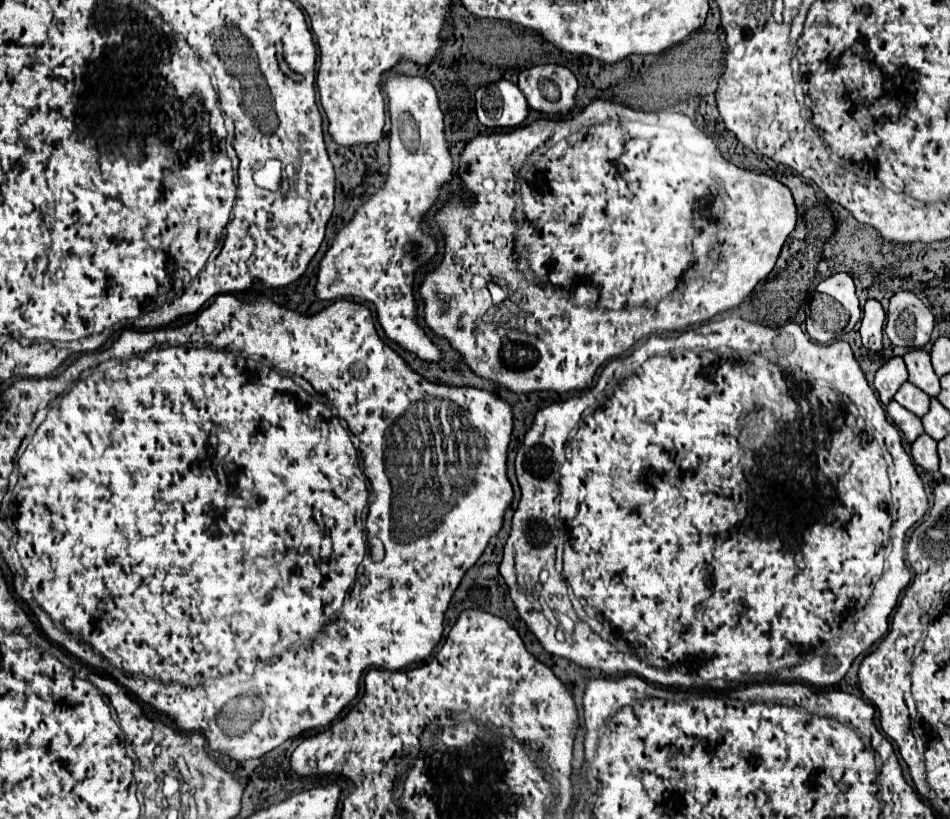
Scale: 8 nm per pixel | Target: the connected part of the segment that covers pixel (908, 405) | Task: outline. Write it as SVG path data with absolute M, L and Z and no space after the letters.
M904 382L900 386L900 390L896 392L894 400L900 406L904 406L906 410L910 410L912 414L916 414L918 418L922 418L930 410L930 396L924 394L924 392L920 392L920 388L912 386L910 382Z

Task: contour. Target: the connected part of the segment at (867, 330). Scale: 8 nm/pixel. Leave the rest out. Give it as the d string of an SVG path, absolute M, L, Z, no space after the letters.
M868 300L864 306L864 316L860 324L862 344L872 352L882 352L882 330L884 330L884 310L878 300Z

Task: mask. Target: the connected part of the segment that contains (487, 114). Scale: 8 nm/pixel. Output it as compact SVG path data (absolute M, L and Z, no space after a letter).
M508 80L482 86L476 92L476 114L486 128L516 128L528 116L528 104L520 88Z

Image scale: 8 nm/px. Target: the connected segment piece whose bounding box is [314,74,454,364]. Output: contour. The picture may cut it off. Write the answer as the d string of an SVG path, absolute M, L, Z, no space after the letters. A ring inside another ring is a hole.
M390 74L386 84L388 92L388 112L392 120L392 132L390 132L390 168L384 178L384 186L376 190L366 202L362 202L352 216L352 220L336 234L330 250L320 260L318 268L318 284L316 284L316 298L318 300L336 300L336 298L362 298L374 304L378 322L386 336L396 342L406 352L412 352L420 360L438 364L442 360L442 348L432 342L426 332L420 328L416 320L416 300L414 300L414 276L416 272L430 264L438 252L438 240L430 232L422 230L422 218L428 214L428 210L436 204L440 196L440 188L452 180L452 156L448 150L448 142L444 136L444 118L438 108L438 96L432 84L426 78L420 76L398 76ZM404 136L420 136L416 150L408 150L404 144Z

